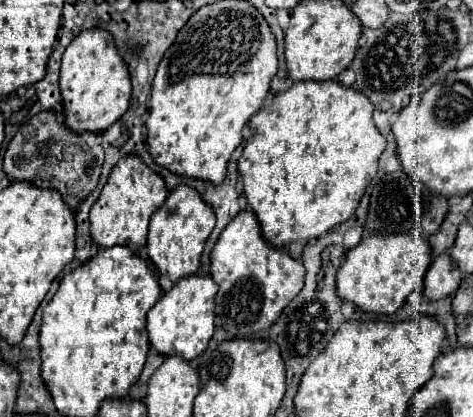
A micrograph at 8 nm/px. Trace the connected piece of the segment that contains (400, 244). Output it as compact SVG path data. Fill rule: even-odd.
M405 231L405 235L365 235L357 247L347 251L345 261L337 271L337 293L341 299L353 301L363 311L389 315L395 313L401 307L401 303L423 283L429 265L431 265L431 247L429 243L417 239L413 233Z

